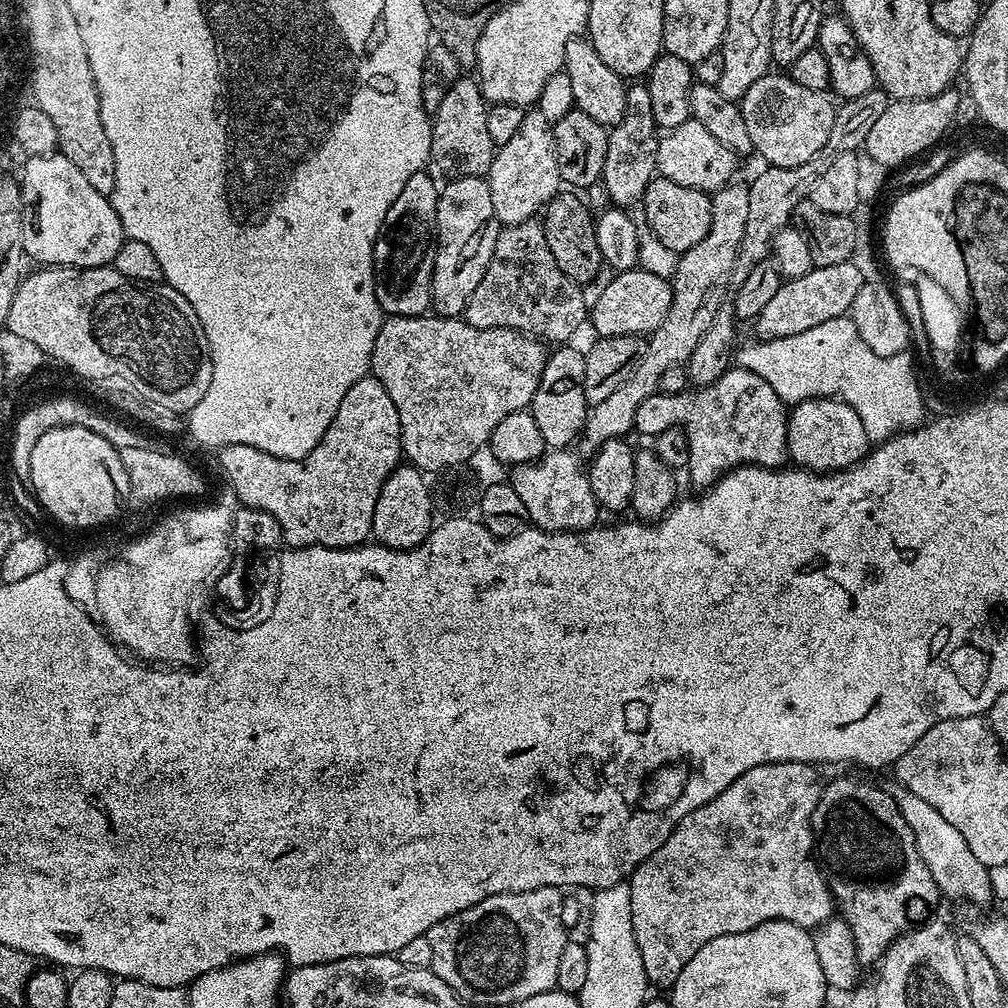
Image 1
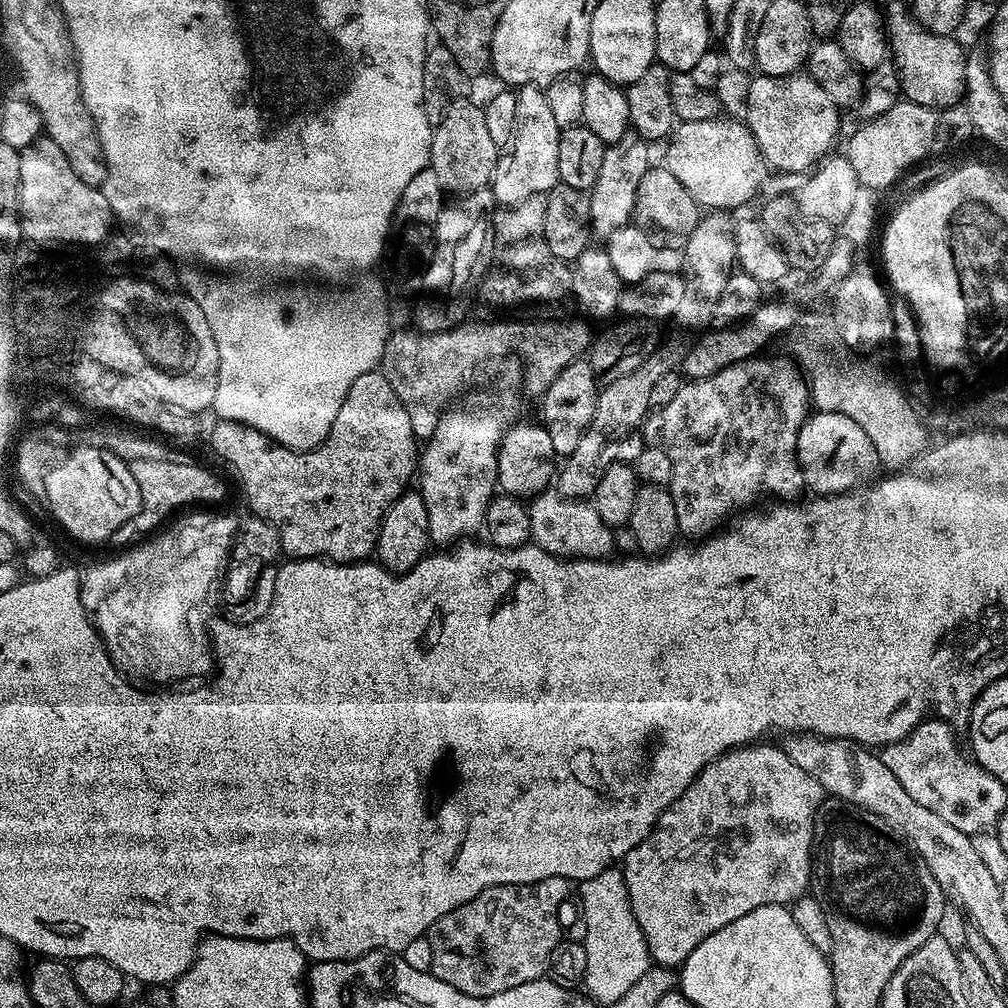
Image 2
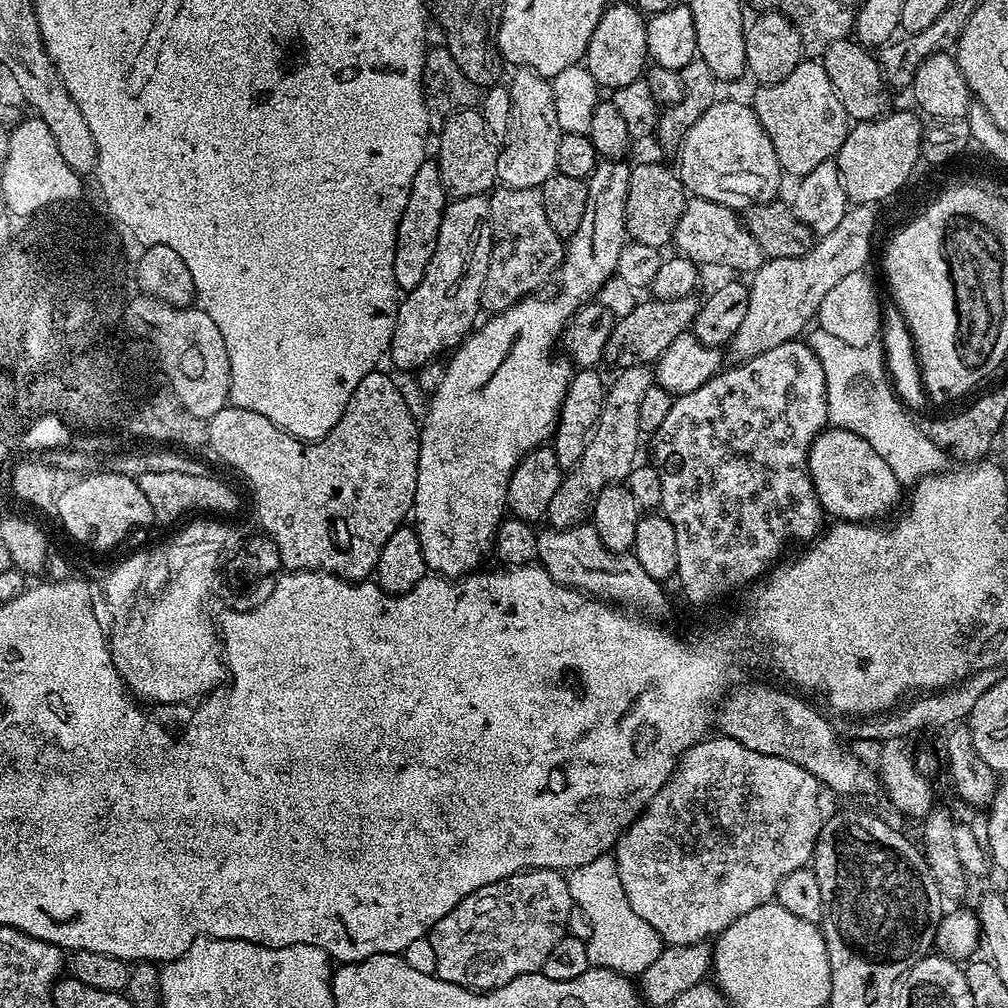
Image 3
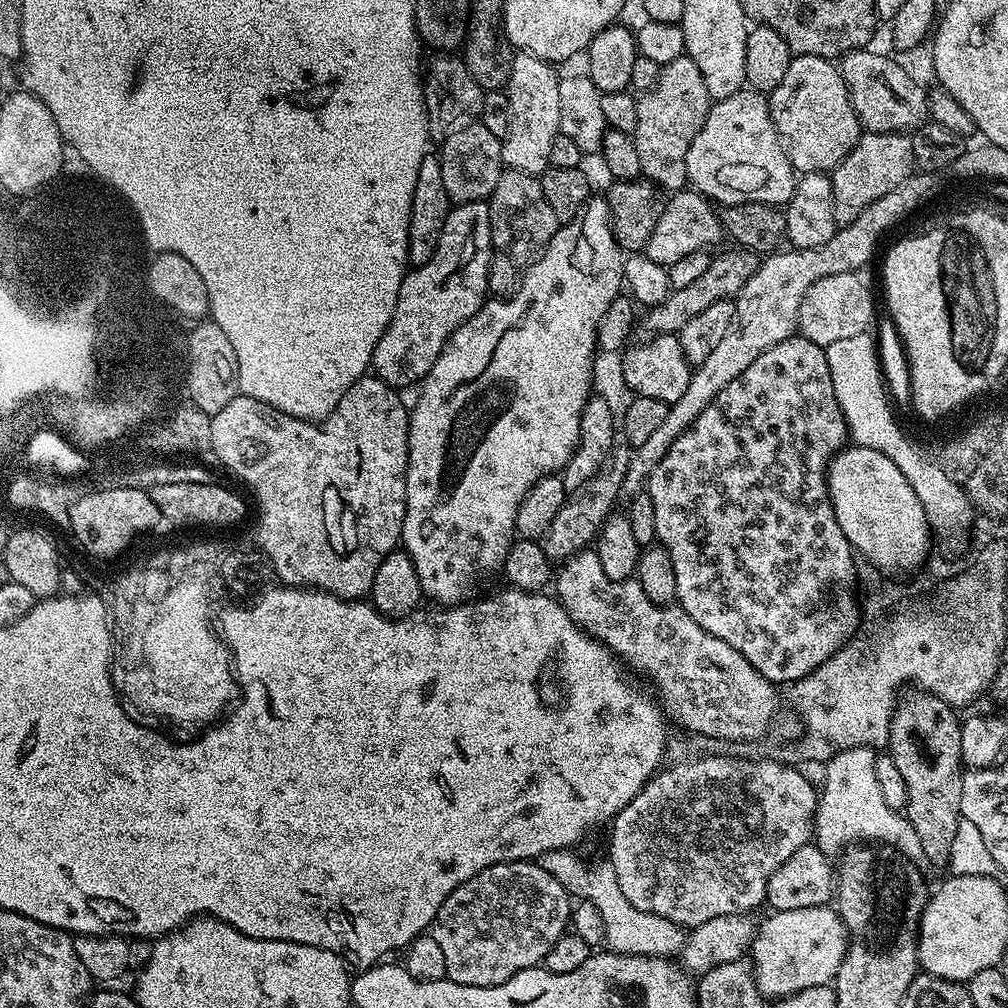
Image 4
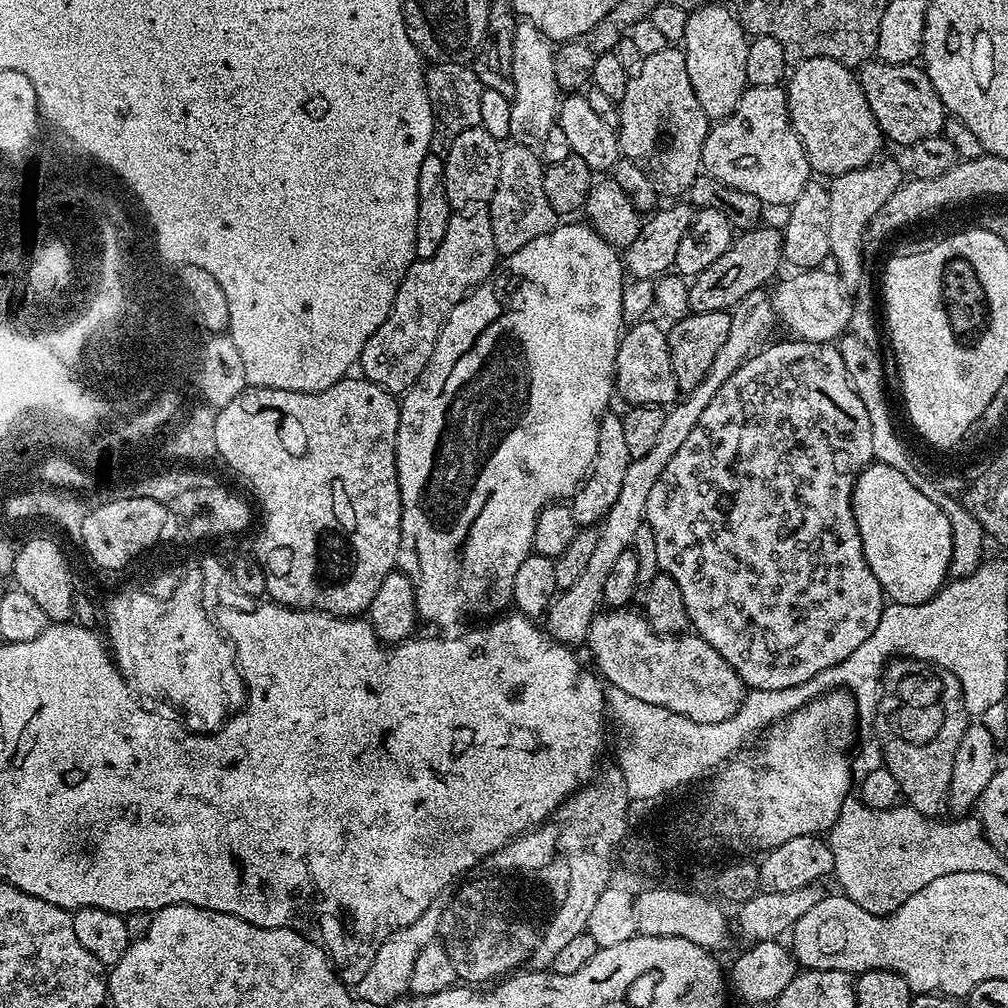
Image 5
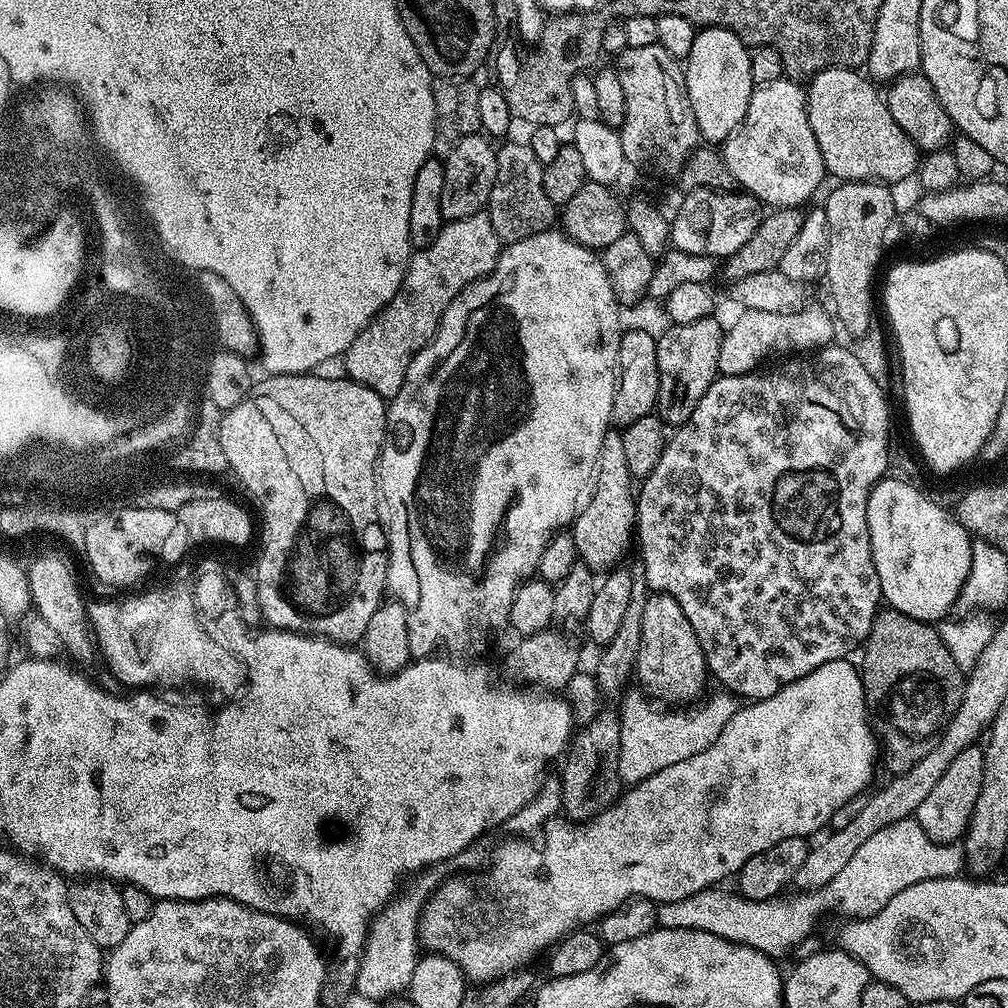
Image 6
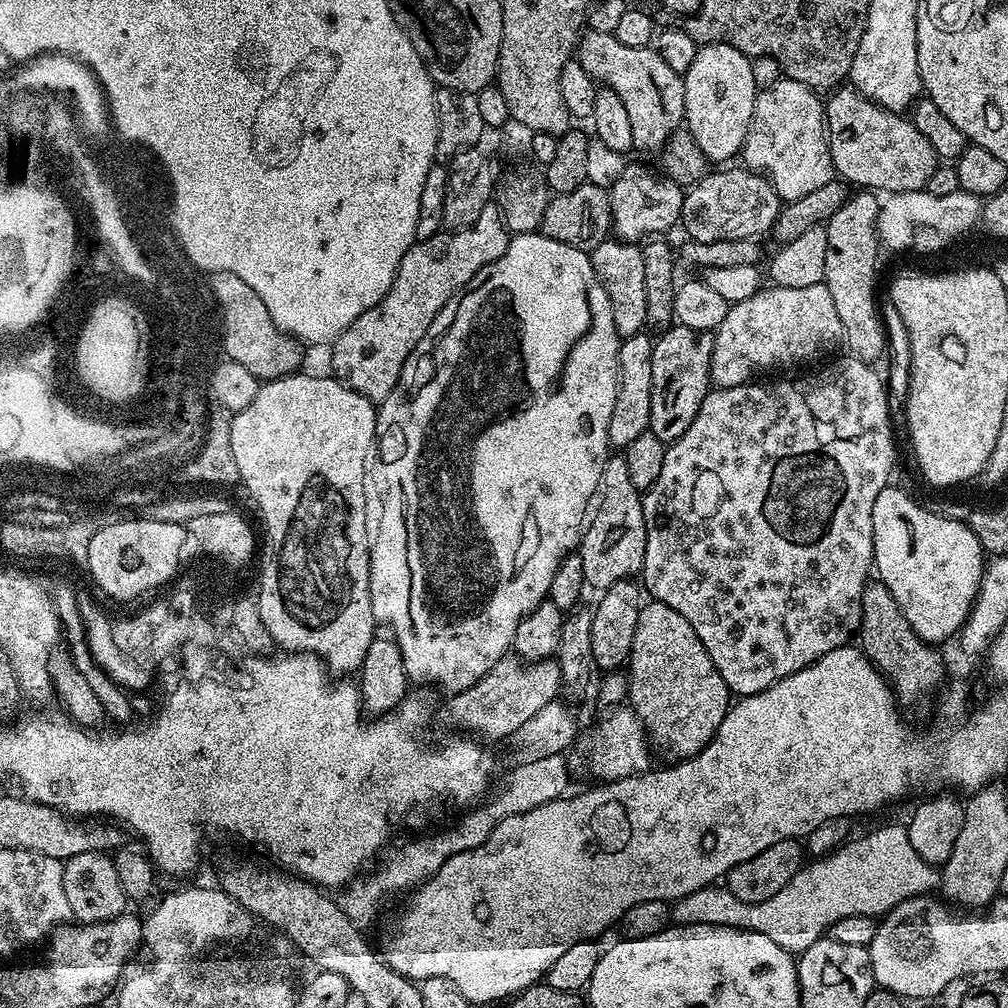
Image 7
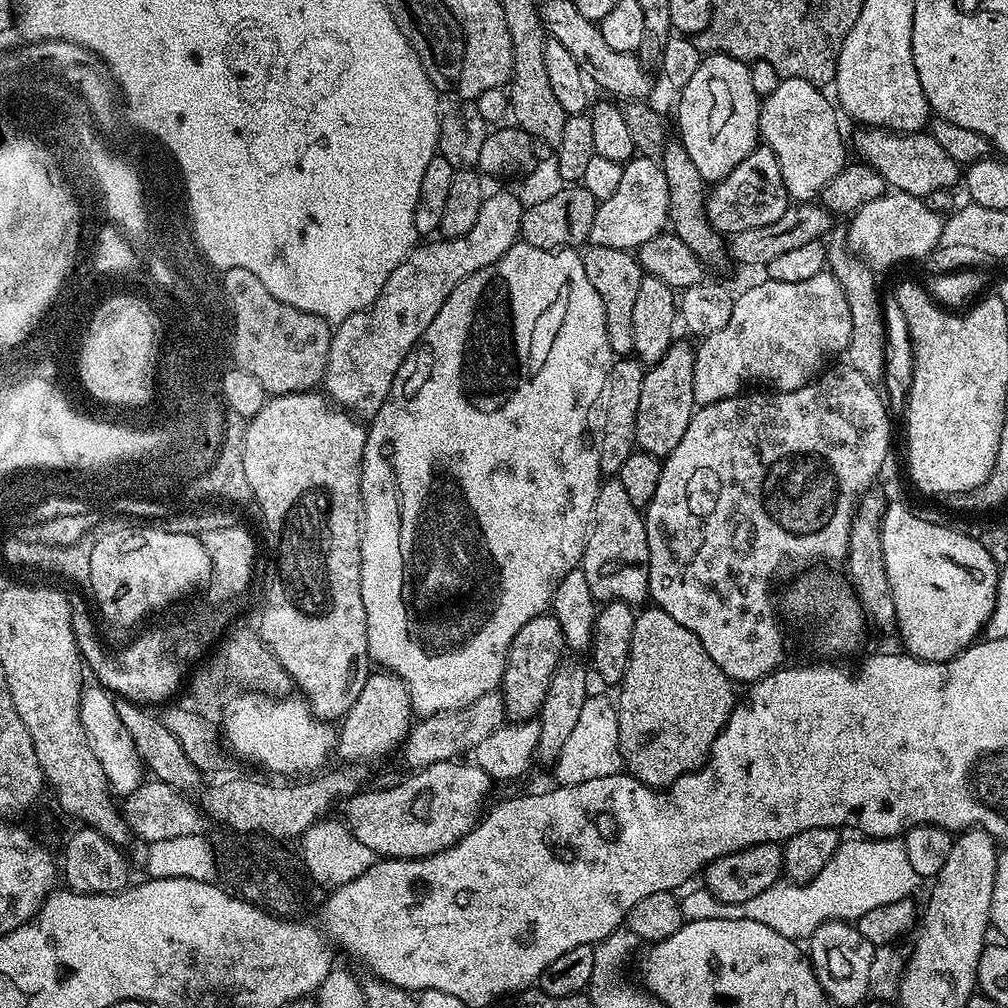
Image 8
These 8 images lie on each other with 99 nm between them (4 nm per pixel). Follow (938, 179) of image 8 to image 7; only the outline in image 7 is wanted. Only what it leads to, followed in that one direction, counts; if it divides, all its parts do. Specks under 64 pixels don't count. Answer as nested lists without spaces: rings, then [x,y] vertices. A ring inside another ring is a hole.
[[[851,86],[837,87],[835,91],[833,91],[829,96],[832,97],[830,97],[829,100],[826,100],[826,103],[824,104],[824,122],[828,126],[828,145],[830,146],[832,167],[834,169],[835,175],[839,177],[839,179],[852,186],[857,184],[855,187],[860,190],[877,190],[876,188],[881,188],[881,190],[884,191],[884,194],[891,194],[893,192],[919,192],[921,190],[927,189],[930,174],[934,174],[934,170],[938,166],[938,157],[934,150],[934,146],[932,146],[930,142],[928,142],[926,138],[924,138],[922,134],[919,133],[912,120],[909,119],[907,115],[901,114],[899,112],[891,112],[882,106],[878,106],[874,102],[870,102],[863,94],[856,91],[856,89]]]

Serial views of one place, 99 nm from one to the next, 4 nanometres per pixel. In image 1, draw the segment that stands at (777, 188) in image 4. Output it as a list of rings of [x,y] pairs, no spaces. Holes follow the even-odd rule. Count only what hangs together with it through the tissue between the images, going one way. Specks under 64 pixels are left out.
[[[689,118],[682,126],[669,128],[660,136],[656,155],[656,171],[659,175],[678,182],[678,186],[690,186],[699,192],[714,193],[733,179],[738,156],[711,136],[701,122]]]

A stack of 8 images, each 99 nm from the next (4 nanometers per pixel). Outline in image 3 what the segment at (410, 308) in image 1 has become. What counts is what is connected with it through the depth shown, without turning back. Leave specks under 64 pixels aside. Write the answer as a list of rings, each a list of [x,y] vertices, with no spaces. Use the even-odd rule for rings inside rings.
[[[426,158],[422,166],[418,166],[418,174],[414,174],[414,182],[410,182],[410,198],[406,198],[406,210],[402,210],[396,231],[394,278],[401,293],[413,292],[418,282],[422,282],[422,274],[426,274],[426,266],[430,266],[430,258],[434,258],[438,246],[438,230],[442,226],[445,207],[446,193],[440,168],[435,159]]]

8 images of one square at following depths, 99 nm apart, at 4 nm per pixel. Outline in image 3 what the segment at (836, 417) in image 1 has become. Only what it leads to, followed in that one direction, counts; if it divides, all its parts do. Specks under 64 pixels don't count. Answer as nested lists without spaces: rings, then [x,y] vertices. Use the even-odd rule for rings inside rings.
[[[829,426],[817,436],[808,452],[808,473],[825,513],[840,522],[879,521],[900,500],[902,482],[894,478],[894,470],[882,462],[870,442],[850,430]]]

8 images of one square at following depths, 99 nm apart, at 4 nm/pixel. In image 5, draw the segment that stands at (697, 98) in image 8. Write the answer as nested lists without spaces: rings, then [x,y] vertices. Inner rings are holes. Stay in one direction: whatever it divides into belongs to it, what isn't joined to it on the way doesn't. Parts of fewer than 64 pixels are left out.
[[[704,2],[688,13],[686,34],[682,41],[686,74],[690,74],[690,86],[694,86],[694,94],[698,94],[698,102],[709,121],[725,120],[738,106],[745,88],[749,87],[746,78],[748,41],[737,13],[735,16],[720,4]]]

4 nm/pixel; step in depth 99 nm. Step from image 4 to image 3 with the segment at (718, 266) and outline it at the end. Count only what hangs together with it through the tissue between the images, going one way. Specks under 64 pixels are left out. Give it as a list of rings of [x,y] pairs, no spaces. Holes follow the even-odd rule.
[[[695,295],[673,300],[657,300],[647,298],[637,308],[629,310],[616,321],[610,334],[610,342],[606,342],[604,360],[613,364],[613,369],[629,368],[630,366],[652,366],[678,334],[689,331],[692,319],[698,314],[700,300]]]

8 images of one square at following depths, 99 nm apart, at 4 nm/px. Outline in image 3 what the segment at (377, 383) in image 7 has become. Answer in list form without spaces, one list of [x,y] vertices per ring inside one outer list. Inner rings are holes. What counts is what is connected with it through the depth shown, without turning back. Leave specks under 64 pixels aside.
[[[488,196],[453,199],[445,207],[442,226],[438,230],[438,246],[434,258],[430,258],[430,266],[426,266],[426,274],[422,274],[422,282],[400,301],[390,360],[392,356],[398,367],[419,370],[431,365],[435,356],[451,353],[473,331],[476,315],[482,312],[480,295],[491,253]]]

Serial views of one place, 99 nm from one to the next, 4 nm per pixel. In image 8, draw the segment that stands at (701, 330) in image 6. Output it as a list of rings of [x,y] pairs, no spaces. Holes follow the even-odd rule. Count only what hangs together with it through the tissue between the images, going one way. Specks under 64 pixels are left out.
[[[677,339],[668,347],[666,354],[662,354],[660,361],[645,371],[642,398],[638,398],[636,411],[634,444],[639,451],[663,458],[671,454],[678,442],[682,442],[682,434],[686,434],[686,426],[690,426],[692,413],[698,407],[694,398],[695,361],[696,348]]]

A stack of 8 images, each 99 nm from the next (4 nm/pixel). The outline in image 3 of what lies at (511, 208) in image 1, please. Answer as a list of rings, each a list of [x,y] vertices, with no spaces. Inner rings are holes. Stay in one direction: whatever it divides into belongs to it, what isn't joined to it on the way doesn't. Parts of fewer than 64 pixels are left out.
[[[521,68],[513,71],[512,84],[507,85],[510,94],[510,126],[502,138],[502,147],[499,149],[498,170],[496,179],[505,188],[539,188],[556,171],[558,158],[558,142],[561,130],[558,126],[558,113],[554,111],[554,90],[552,81],[547,76],[539,76],[530,68]]]

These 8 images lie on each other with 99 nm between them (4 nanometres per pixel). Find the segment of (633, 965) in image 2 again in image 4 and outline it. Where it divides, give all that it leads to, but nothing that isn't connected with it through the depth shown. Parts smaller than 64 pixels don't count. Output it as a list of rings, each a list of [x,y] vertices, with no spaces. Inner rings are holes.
[[[572,850],[563,852],[546,852],[542,857],[544,869],[568,891],[569,897],[577,901],[590,902],[602,914],[604,923],[604,944],[618,954],[627,956],[662,956],[672,958],[684,947],[685,929],[679,924],[667,920],[658,914],[650,914],[646,910],[638,910],[622,894],[622,886],[618,886],[618,878],[614,874],[614,866],[607,859],[582,860]]]

